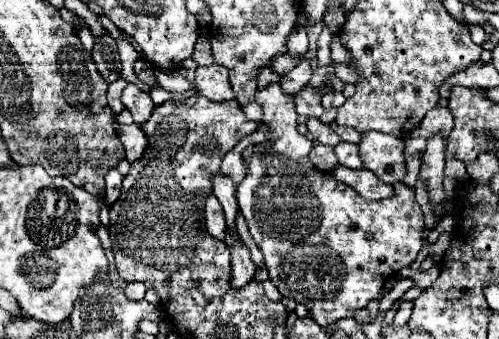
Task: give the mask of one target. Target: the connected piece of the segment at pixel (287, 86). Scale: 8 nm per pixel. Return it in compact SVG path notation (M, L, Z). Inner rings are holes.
M296 57L296 65L294 69L290 69L282 79L280 79L280 85L284 91L288 91L290 95L298 93L304 85L308 85L312 77L312 67L310 63L304 59L304 57Z

